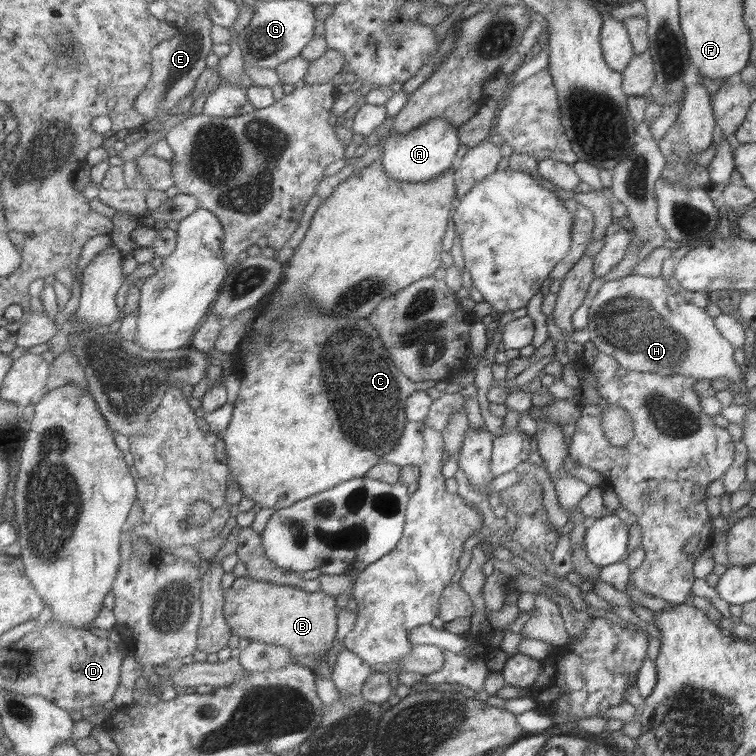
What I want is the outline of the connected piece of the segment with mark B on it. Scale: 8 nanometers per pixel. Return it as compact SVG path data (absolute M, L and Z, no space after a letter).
M249 575L239 577L233 586L226 590L225 617L232 628L232 634L239 638L248 638L251 642L260 641L269 645L278 645L302 659L309 668L315 668L328 656L335 638L337 638L337 598L323 591L305 592L301 587L281 585L253 579Z

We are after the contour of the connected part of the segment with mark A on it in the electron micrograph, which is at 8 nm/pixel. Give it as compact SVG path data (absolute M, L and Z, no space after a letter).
M433 118L421 124L419 128L411 130L409 134L397 134L392 131L385 140L381 155L388 176L403 182L427 182L456 168L455 154L462 144L459 128L453 126L447 118Z

